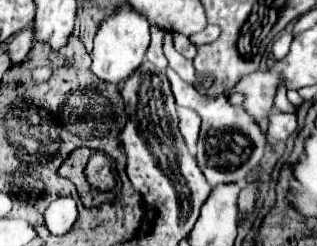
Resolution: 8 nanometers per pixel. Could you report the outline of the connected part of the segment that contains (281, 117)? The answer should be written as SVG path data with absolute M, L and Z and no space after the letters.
M273 111L269 115L269 119L267 119L267 133L269 133L269 137L285 141L295 131L297 131L297 115L295 113Z

